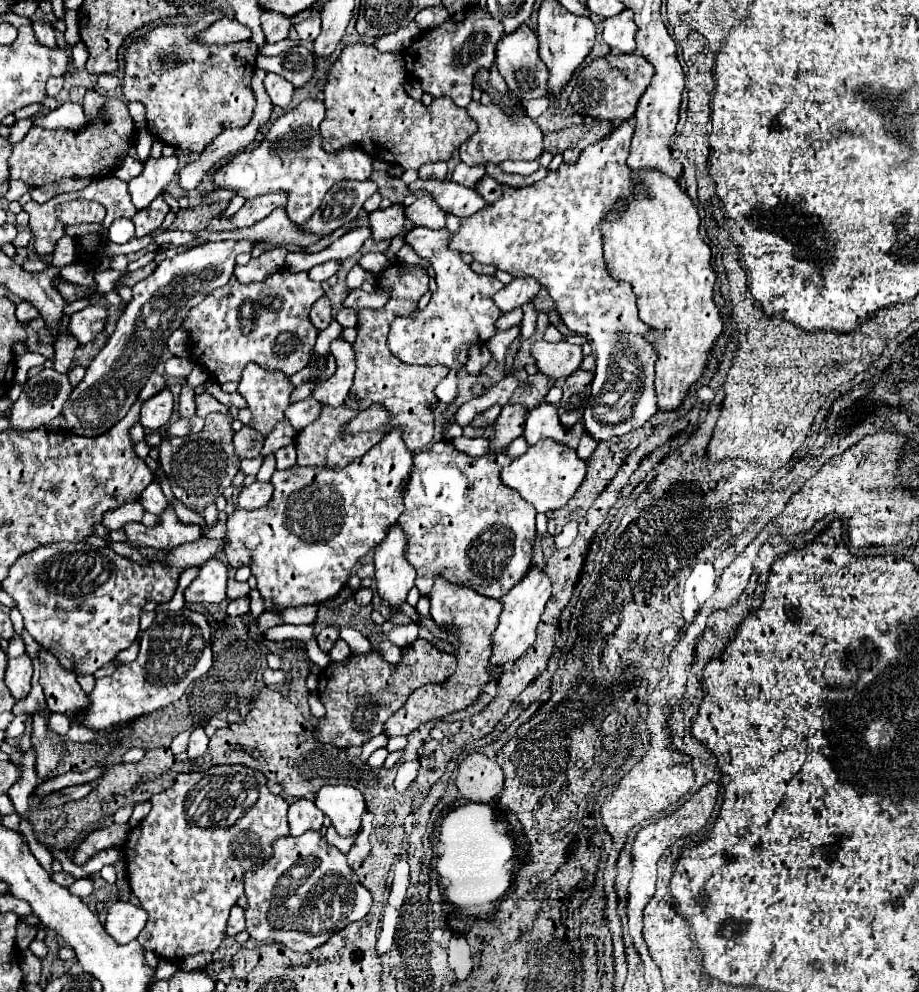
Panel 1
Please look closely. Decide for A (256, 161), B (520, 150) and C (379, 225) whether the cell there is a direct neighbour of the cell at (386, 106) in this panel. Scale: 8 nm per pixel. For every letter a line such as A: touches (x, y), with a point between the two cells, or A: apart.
A: touches (320, 133)
B: touches (476, 126)
C: apart

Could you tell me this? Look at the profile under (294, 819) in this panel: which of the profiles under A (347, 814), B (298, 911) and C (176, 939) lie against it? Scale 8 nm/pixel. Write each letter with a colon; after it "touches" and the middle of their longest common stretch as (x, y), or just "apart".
A: touches (317, 807)
B: touches (303, 833)
C: touches (287, 820)

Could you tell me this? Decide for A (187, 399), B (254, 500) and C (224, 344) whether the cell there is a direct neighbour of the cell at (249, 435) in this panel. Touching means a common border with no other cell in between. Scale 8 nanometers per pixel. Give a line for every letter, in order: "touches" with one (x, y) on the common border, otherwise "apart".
A: apart
B: apart
C: apart

